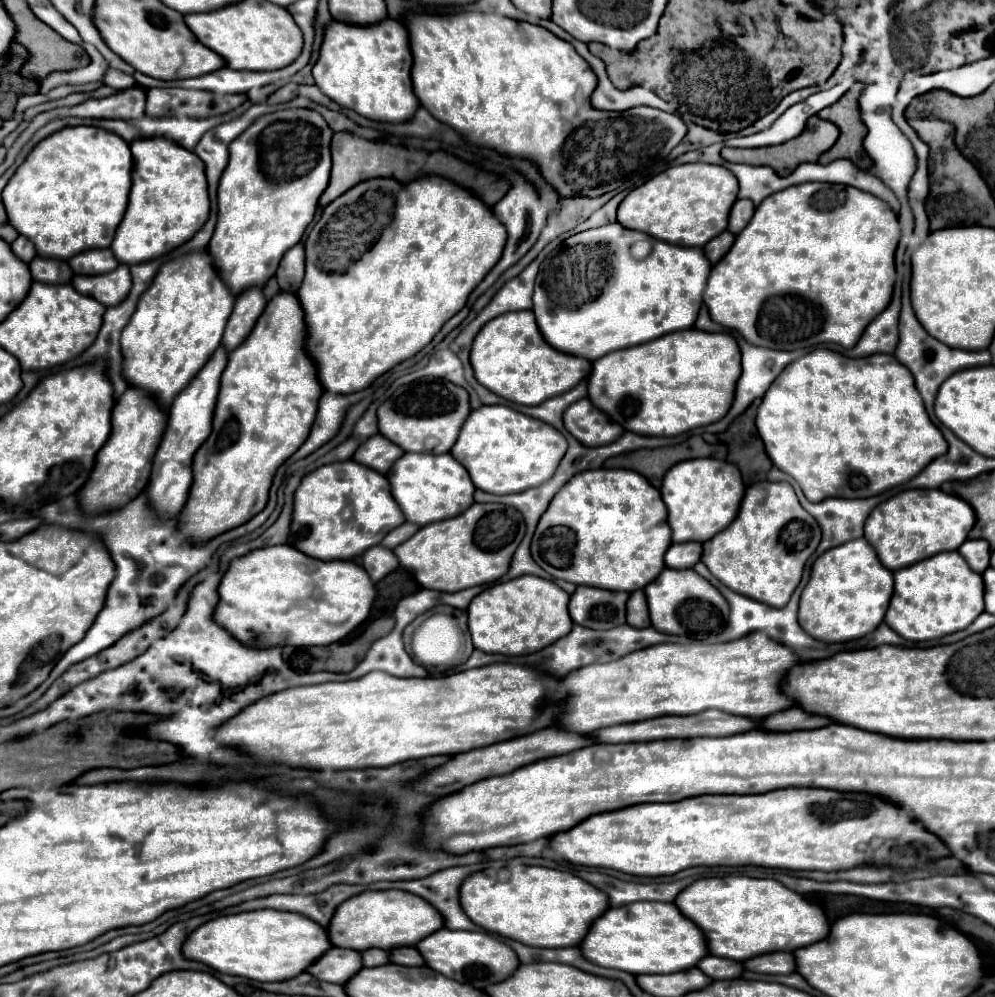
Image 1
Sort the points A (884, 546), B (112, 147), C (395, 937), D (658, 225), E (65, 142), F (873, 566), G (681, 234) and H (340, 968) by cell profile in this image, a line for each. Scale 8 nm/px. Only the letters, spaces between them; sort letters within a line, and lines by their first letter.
A
B E
C
D G
F
H

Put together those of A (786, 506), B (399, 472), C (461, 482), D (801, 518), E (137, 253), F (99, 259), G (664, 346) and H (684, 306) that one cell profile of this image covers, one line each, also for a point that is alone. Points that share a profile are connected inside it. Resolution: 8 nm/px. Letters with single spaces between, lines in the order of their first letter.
A D
B C
E
F
G
H

